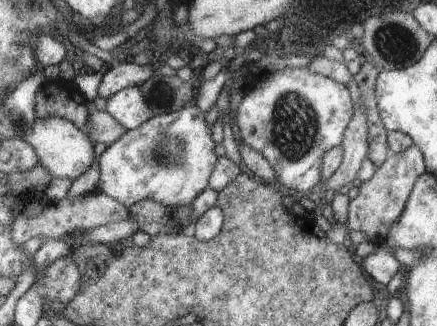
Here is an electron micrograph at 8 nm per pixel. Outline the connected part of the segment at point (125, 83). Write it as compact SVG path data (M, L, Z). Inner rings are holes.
M126 60L117 66L111 66L103 75L98 84L98 95L103 98L111 98L117 91L127 87L140 87L156 71L149 66L138 65L132 60Z

